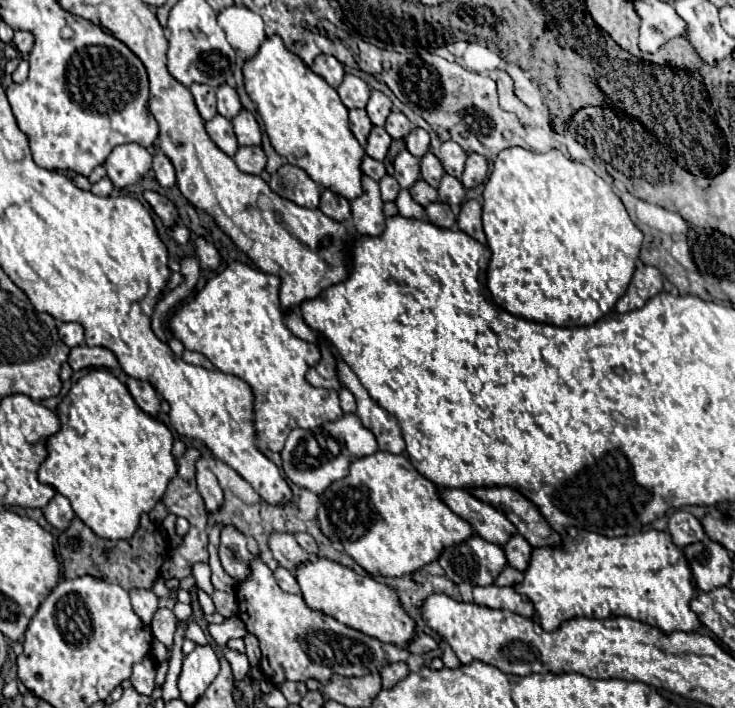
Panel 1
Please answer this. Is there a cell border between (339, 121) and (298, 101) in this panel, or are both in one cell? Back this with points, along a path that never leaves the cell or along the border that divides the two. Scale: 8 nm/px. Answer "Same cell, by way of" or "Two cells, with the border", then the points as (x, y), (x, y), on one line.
Same cell, by way of (318, 109)

